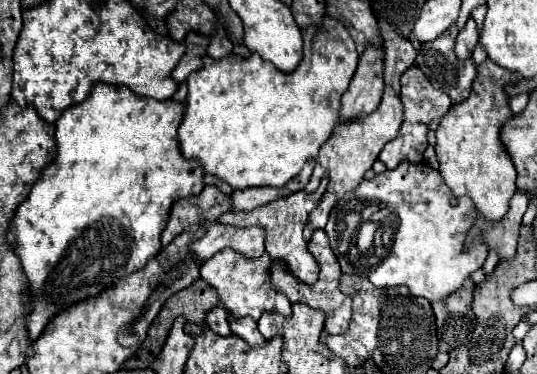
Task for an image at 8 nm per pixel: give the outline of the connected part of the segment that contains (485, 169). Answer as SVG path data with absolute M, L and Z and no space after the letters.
M486 59L478 65L470 97L452 105L436 129L438 171L444 177L444 183L454 195L468 195L478 213L490 223L498 223L508 213L510 199L516 193L516 169L500 143L500 127L512 117L508 95L502 89L506 83L516 83L516 79L512 79L512 75L508 75L500 65Z

